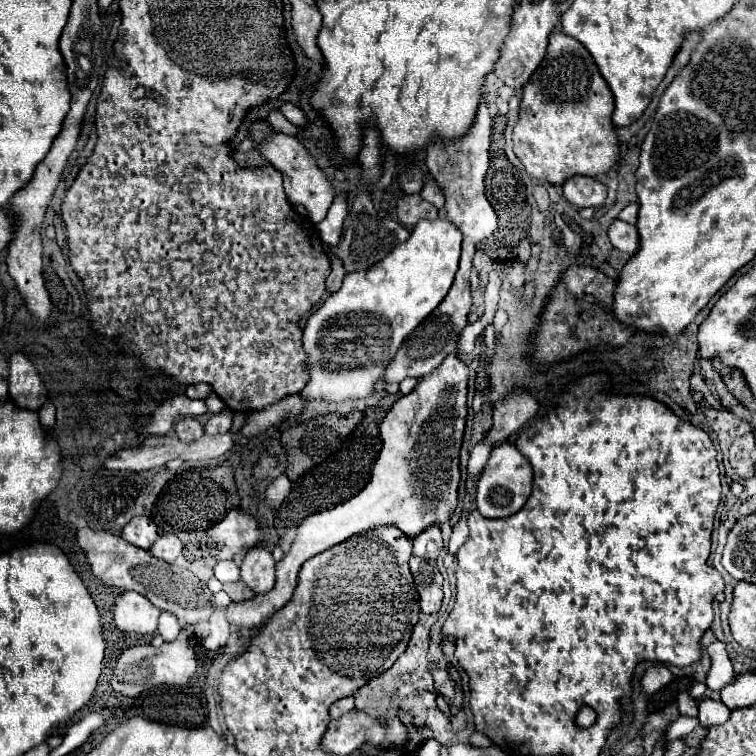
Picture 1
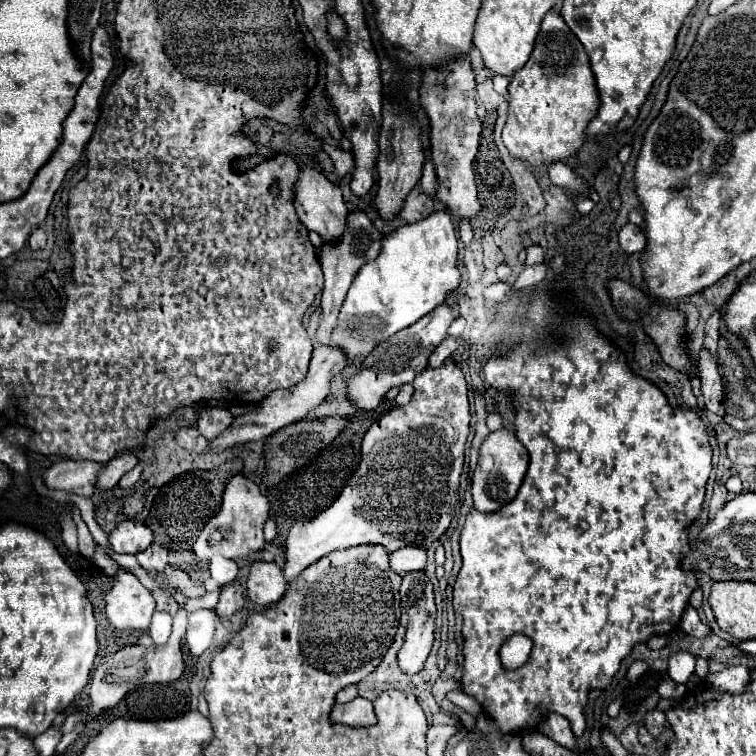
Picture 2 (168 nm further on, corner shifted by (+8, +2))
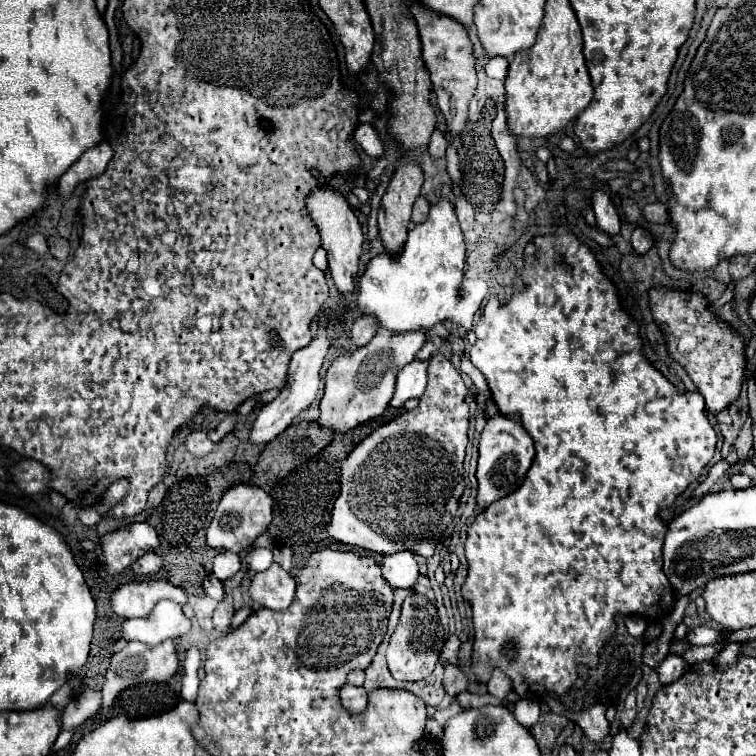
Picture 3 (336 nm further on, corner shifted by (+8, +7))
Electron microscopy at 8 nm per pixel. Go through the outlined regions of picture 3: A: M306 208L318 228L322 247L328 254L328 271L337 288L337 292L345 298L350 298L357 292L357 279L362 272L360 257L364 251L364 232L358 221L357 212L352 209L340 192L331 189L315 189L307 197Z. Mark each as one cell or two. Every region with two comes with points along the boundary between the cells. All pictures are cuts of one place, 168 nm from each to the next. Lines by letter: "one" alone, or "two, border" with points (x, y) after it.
A: one

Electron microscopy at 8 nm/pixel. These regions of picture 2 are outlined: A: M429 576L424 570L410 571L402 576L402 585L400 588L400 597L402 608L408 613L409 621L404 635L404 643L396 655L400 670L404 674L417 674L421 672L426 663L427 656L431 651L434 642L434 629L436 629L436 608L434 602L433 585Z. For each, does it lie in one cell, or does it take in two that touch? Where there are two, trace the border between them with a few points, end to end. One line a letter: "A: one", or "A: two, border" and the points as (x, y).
A: one

